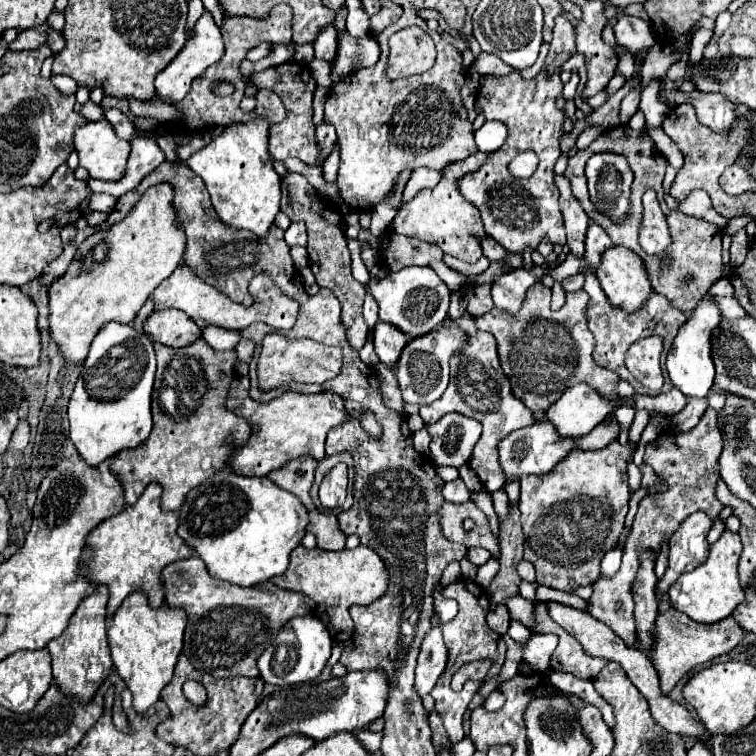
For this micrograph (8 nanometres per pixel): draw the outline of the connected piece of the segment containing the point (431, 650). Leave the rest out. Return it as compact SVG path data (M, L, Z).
M440 627L430 629L420 647L418 663L416 663L416 691L418 695L430 693L442 675L448 661L448 649L444 645L443 635Z

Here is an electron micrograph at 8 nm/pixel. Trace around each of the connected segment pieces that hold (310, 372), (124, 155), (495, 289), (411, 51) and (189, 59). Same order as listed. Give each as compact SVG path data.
M270 333L262 339L262 351L258 359L258 385L260 385L260 391L270 391L290 381L324 383L326 379L334 379L340 373L340 367L342 367L340 347L326 347L326 345L304 338L288 341L286 337L278 333Z
M88 121L74 131L74 149L92 179L118 181L126 171L130 143L116 137L114 127L106 121Z
M544 263L544 265L534 265L532 269L514 269L502 277L498 277L492 283L492 299L494 305L504 307L504 311L518 311L522 305L522 299L528 291L530 285L542 279L544 271L548 267L556 267L558 263Z
M406 27L390 37L390 63L386 73L390 79L424 73L434 65L434 59L436 49L432 37L420 27Z
M204 11L204 15L198 19L196 27L194 27L194 35L186 41L186 47L178 53L178 57L156 77L154 85L156 85L156 99L162 103L178 103L186 97L186 93L190 91L190 83L192 79L196 79L198 75L202 75L210 65L214 65L216 61L220 61L224 55L224 43L222 43L222 35L220 29L216 27L212 15L208 11Z

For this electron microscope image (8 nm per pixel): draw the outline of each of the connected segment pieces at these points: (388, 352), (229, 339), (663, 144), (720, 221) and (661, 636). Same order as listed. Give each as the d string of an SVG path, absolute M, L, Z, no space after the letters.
M382 321L376 323L376 327L374 327L374 351L380 359L380 363L384 363L388 369L396 367L406 343L408 343L406 335L402 335L402 331L398 331L396 327L390 327L390 323L382 323Z
M206 327L202 333L202 337L218 351L231 350L240 339L240 331L228 331L220 327Z
M645 124L644 129L654 141L656 149L658 149L668 163L678 171L684 163L684 157L680 153L677 145L664 133L662 127L648 130Z
M695 190L692 195L682 201L677 210L688 216L697 217L716 224L720 229L727 226L728 219L720 216L715 210L710 200L709 195L703 190Z
M668 609L658 615L654 629L652 629L652 637L654 637L654 643L650 649L650 661L654 663L654 667L658 671L660 691L664 695L668 695L674 689L674 685L690 669L732 651L744 639L744 631L738 627L738 623L734 623L732 617L726 617L718 623L702 625L702 623L694 623L688 615L682 615L676 609Z

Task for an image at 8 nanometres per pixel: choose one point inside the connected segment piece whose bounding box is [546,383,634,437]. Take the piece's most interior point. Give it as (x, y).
(581, 408)

